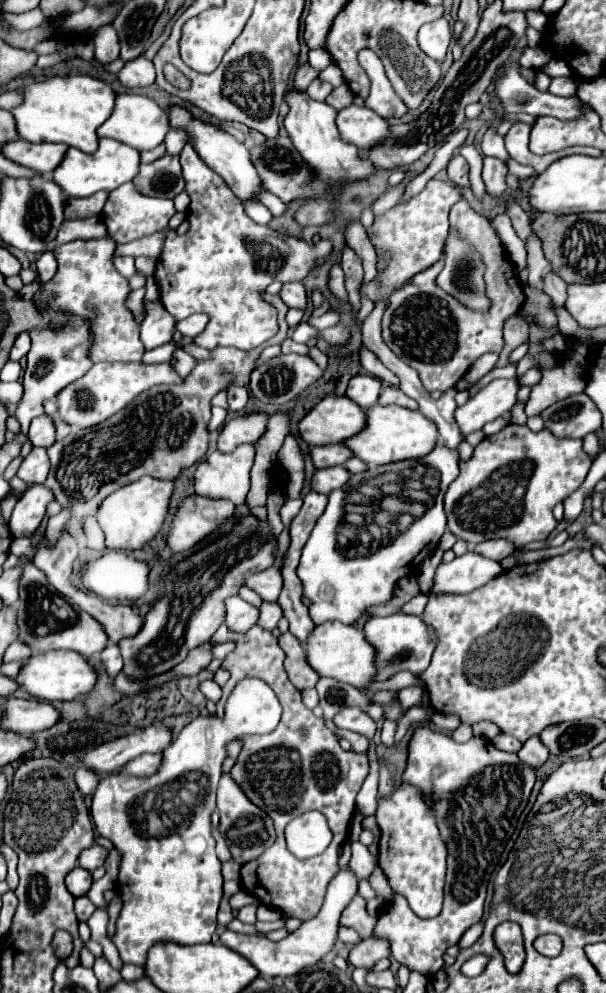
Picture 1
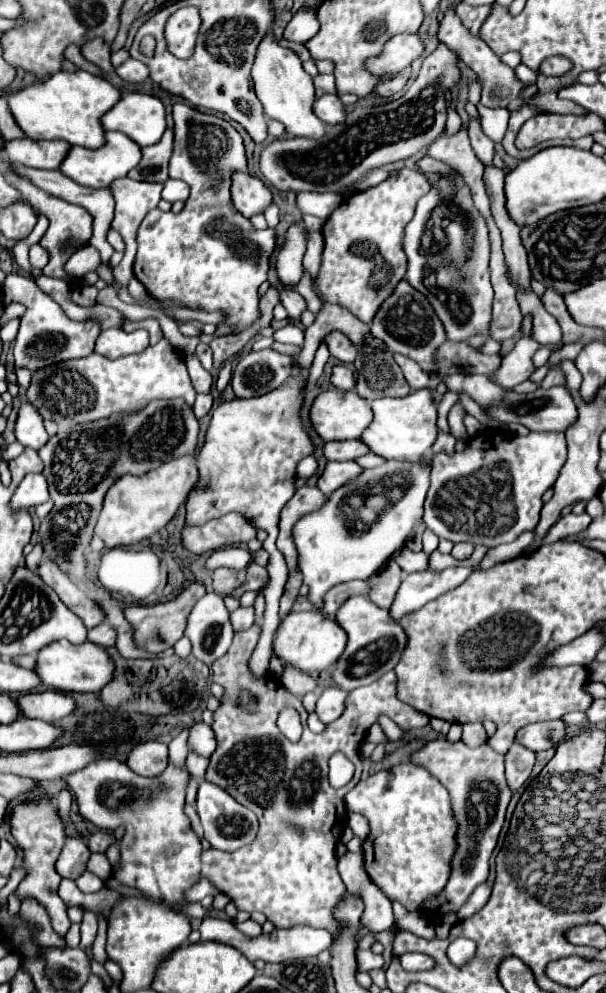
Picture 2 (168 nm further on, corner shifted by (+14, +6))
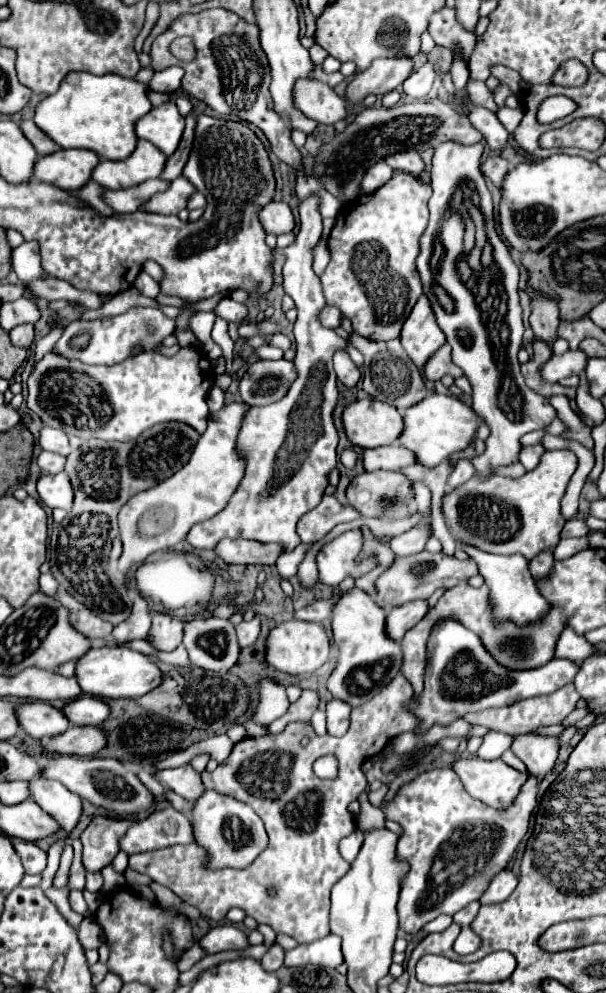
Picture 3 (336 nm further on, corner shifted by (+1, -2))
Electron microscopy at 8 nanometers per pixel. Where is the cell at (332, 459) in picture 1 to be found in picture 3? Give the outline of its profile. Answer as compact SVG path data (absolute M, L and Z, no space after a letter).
M385 445L385 447L375 447L375 449L365 449L361 455L361 463L365 471L377 471L377 469L397 471L399 467L413 465L415 455L411 455L411 451L403 447Z

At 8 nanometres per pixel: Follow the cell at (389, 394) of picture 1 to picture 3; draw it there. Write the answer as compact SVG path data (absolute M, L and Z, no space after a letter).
M351 333L349 341L365 357L365 363L363 363L363 371L365 371L363 373L363 377L365 377L363 379L363 391L369 393L373 399L379 399L379 401L389 403L395 409L403 411L403 409L419 403L427 395L427 387L423 383L423 377L419 375L419 369L411 363L411 359L407 359L407 353L403 351L399 339L371 341L371 339L365 339L357 333Z

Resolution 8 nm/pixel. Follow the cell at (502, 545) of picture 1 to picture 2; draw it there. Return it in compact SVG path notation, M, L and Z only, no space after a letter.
M456 543L454 549L452 549L452 557L458 559L458 561L464 561L464 559L468 559L472 555L472 551L474 551L474 545L470 545L470 543Z

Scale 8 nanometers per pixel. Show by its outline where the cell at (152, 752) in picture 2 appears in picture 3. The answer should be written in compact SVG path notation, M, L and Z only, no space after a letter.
M181 765L181 767L173 767L173 769L155 771L155 779L159 783L163 783L165 787L169 787L171 791L175 791L177 795L181 795L183 799L187 799L187 801L195 801L203 793L201 775L191 765Z

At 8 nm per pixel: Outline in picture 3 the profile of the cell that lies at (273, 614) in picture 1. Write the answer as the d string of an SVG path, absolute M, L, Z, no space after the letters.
M255 617L251 621L243 621L237 625L237 639L239 639L239 645L241 647L249 647L257 641L259 637L259 631L261 631L261 621Z

